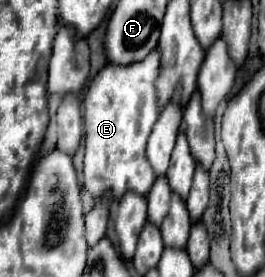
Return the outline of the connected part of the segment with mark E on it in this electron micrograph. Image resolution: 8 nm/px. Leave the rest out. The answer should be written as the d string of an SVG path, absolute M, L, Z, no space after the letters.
M152 50L142 62L132 66L104 66L90 82L86 94L86 156L84 156L84 188L94 200L102 200L110 192L112 200L120 200L126 192L146 196L156 176L146 158L146 142L152 132L160 108L156 102L154 82L160 68L160 52Z

